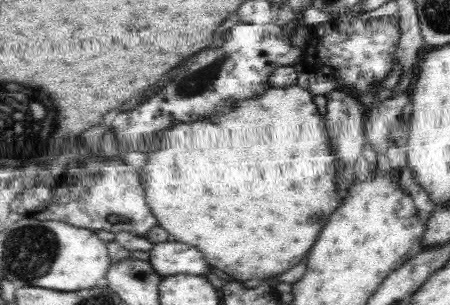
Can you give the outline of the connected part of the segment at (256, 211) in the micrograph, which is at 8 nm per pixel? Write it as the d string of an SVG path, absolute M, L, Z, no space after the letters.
M297 83L285 87L283 84L272 85L266 89L262 95L254 99L244 99L232 105L232 111L210 115L206 119L194 121L194 123L176 123L172 127L166 127L165 131L159 132L155 136L155 145L148 154L148 162L139 170L140 182L144 186L147 205L156 216L158 225L163 227L168 234L172 235L175 241L188 243L202 251L202 255L208 265L216 267L220 271L228 274L230 278L244 284L258 283L256 279L264 279L264 282L271 282L274 275L286 273L294 265L302 261L302 257L310 251L314 245L320 229L328 221L328 217L340 206L345 195L340 197L336 191L336 175L339 175L341 162L331 154L329 137L325 132L325 120L320 117L317 109L312 108L309 92L300 88Z

